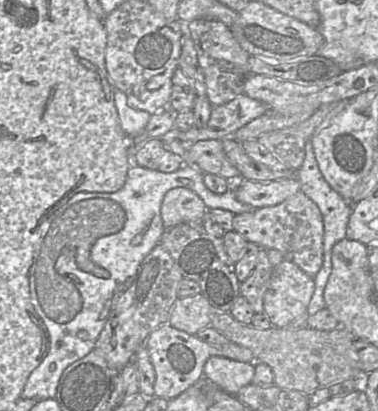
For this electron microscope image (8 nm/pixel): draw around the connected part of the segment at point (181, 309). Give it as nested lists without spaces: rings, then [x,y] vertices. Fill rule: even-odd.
[[[201,294],[177,299],[174,303],[168,325],[196,335],[200,330],[210,326],[213,310],[207,299]]]

